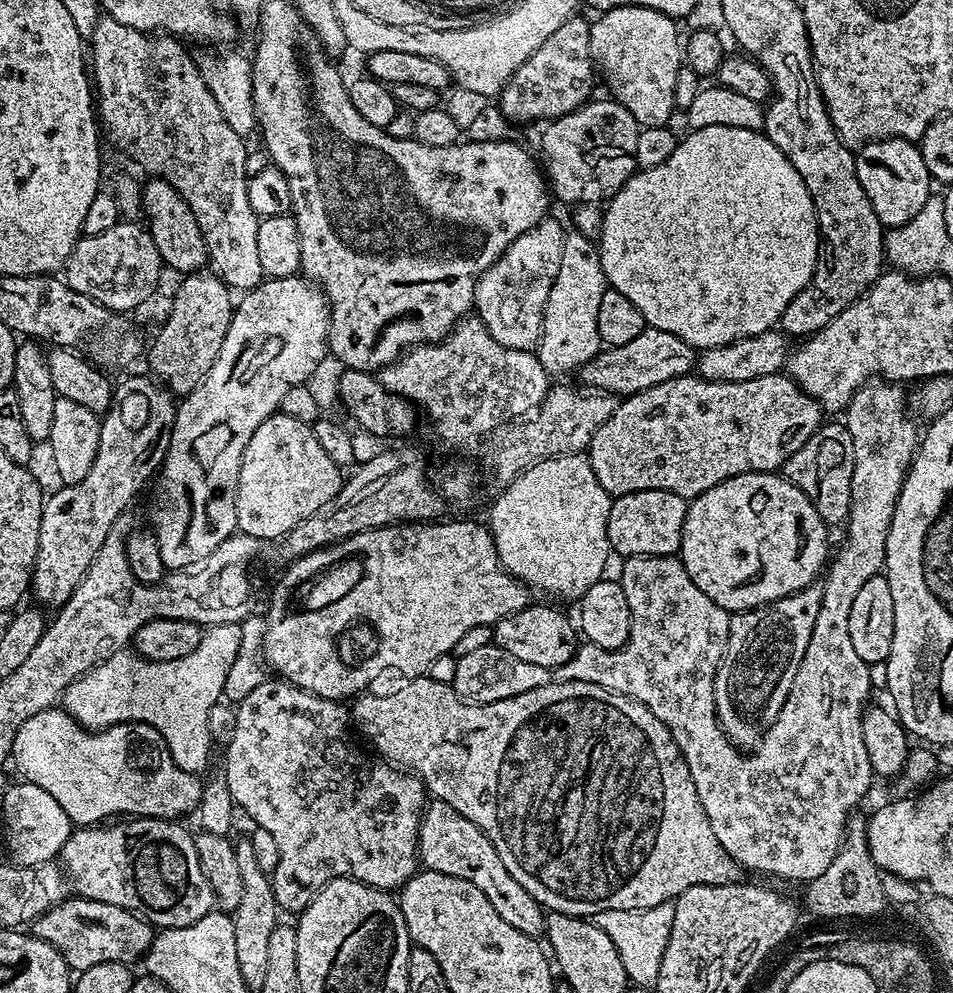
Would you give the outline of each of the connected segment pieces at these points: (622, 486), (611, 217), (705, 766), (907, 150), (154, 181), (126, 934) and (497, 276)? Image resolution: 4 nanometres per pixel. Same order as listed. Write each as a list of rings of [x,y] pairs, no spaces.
[[[689,374],[687,376],[676,376],[658,386],[650,386],[646,390],[635,392],[633,396],[621,399],[617,403],[612,417],[593,434],[592,443],[587,447],[586,455],[592,464],[598,482],[613,498],[642,490],[666,490],[685,498],[695,498],[702,495],[706,490],[718,486],[722,481],[734,478],[738,474],[776,472],[783,469],[784,463],[790,458],[790,454],[794,454],[794,450],[802,450],[802,446],[806,446],[806,442],[820,428],[821,423],[822,409],[820,403],[810,394],[802,391],[800,385],[793,382],[786,374],[750,378],[746,382],[714,382],[713,380],[702,380],[696,374]]]
[[[706,126],[687,134],[689,136],[677,143],[676,149],[664,162],[637,171],[607,201],[598,247],[605,281],[611,288],[618,290],[618,294],[626,294],[626,298],[638,306],[647,327],[666,330],[666,334],[674,334],[693,348],[703,350],[773,331],[779,325],[782,310],[786,310],[786,306],[790,306],[792,299],[810,282],[816,261],[820,259],[822,241],[812,195],[810,190],[806,190],[806,182],[802,182],[802,174],[794,170],[786,154],[782,154],[782,150],[778,150],[778,146],[774,146],[774,142],[770,142],[763,131],[751,132],[734,126]]]
[[[873,378],[856,391],[847,406],[846,427],[850,438],[854,438],[855,458],[852,512],[846,521],[848,541],[840,557],[837,560],[835,557],[827,565],[818,618],[806,646],[804,661],[800,663],[798,674],[790,686],[790,694],[778,718],[768,727],[751,754],[745,754],[730,743],[728,735],[716,721],[712,690],[716,686],[716,672],[724,658],[724,647],[728,645],[730,614],[694,586],[690,574],[686,574],[684,563],[676,556],[629,556],[623,561],[624,569],[618,573],[618,579],[626,594],[626,606],[630,606],[632,619],[630,634],[623,648],[613,650],[584,642],[577,647],[572,659],[554,669],[512,660],[508,676],[500,676],[501,653],[494,650],[491,643],[480,644],[470,649],[452,672],[450,683],[457,696],[467,704],[493,704],[561,680],[590,682],[620,696],[629,696],[631,700],[646,705],[654,718],[668,727],[668,735],[674,738],[690,770],[700,805],[714,830],[714,838],[722,842],[722,850],[726,850],[741,869],[753,868],[756,872],[769,872],[772,876],[785,876],[788,880],[801,882],[826,874],[826,866],[834,862],[840,850],[850,817],[859,809],[856,807],[860,799],[874,781],[870,754],[866,754],[866,742],[862,738],[862,716],[869,703],[868,695],[872,692],[872,676],[868,673],[871,672],[870,665],[858,658],[854,645],[850,643],[850,606],[854,606],[854,597],[864,583],[885,571],[886,540],[896,504],[900,501],[904,478],[912,467],[912,458],[918,447],[916,428],[908,417],[908,404],[900,388],[903,387],[899,383]]]
[[[911,140],[868,141],[859,149],[856,169],[858,182],[862,182],[862,190],[866,190],[866,198],[870,198],[870,206],[874,206],[874,214],[878,214],[885,229],[900,228],[910,222],[934,192],[934,181],[926,170],[926,162]]]
[[[148,178],[148,181],[143,181],[140,190],[140,202],[143,219],[146,221],[148,233],[154,238],[154,246],[158,246],[161,261],[167,267],[169,264],[174,271],[180,272],[179,274],[201,271],[205,267],[208,251],[204,245],[202,230],[198,230],[198,222],[194,222],[194,214],[190,214],[190,206],[186,206],[182,194],[178,194],[178,190],[174,190],[174,186],[170,186],[170,182],[159,178]]]
[[[66,898],[46,914],[33,920],[31,935],[54,946],[62,954],[69,969],[83,970],[98,966],[98,962],[132,962],[135,956],[143,957],[152,944],[153,925],[142,916],[128,912],[106,902],[83,898]]]
[[[545,218],[530,230],[526,230],[482,273],[480,281],[476,283],[475,311],[486,326],[486,330],[490,330],[490,334],[494,334],[494,338],[507,348],[530,352],[539,345],[540,331],[544,325],[546,298],[550,294],[550,286],[554,286],[558,262],[562,262],[562,242],[566,231],[565,225],[562,226],[552,219]]]

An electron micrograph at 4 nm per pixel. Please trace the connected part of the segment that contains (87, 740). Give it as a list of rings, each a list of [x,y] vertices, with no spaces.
[[[53,706],[34,714],[19,727],[10,760],[21,775],[19,777],[25,783],[46,790],[77,827],[91,827],[119,817],[116,815],[120,813],[122,816],[175,821],[184,818],[180,816],[195,813],[201,802],[203,781],[195,773],[178,767],[161,732],[152,724],[130,722],[92,731],[81,727],[64,709]]]

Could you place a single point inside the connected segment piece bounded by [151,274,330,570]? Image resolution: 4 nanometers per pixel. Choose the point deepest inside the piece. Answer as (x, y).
(278, 335)

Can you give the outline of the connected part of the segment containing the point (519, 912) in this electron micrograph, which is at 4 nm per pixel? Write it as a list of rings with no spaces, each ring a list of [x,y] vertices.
[[[435,799],[427,805],[417,836],[417,855],[427,871],[450,874],[451,877],[473,883],[486,895],[494,910],[514,929],[535,940],[545,935],[545,909],[515,881],[484,832],[469,819],[462,818],[448,803]]]

